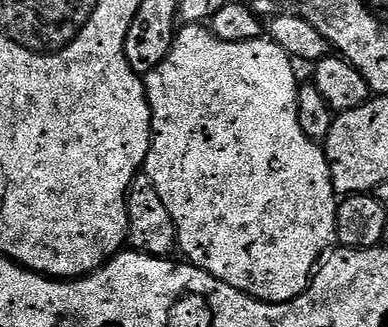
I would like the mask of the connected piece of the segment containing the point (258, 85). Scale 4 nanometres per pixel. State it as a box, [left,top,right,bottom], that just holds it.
[144,24,340,302]

